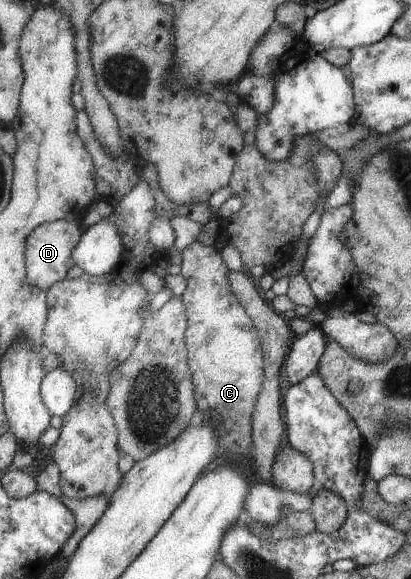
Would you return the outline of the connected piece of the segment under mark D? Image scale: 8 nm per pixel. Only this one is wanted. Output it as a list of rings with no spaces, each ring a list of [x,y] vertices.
[[[64,220],[50,221],[40,225],[27,240],[27,275],[29,283],[47,290],[58,280],[64,278],[66,270],[74,266],[71,252],[74,251],[76,243],[82,238],[84,227],[76,222]]]

